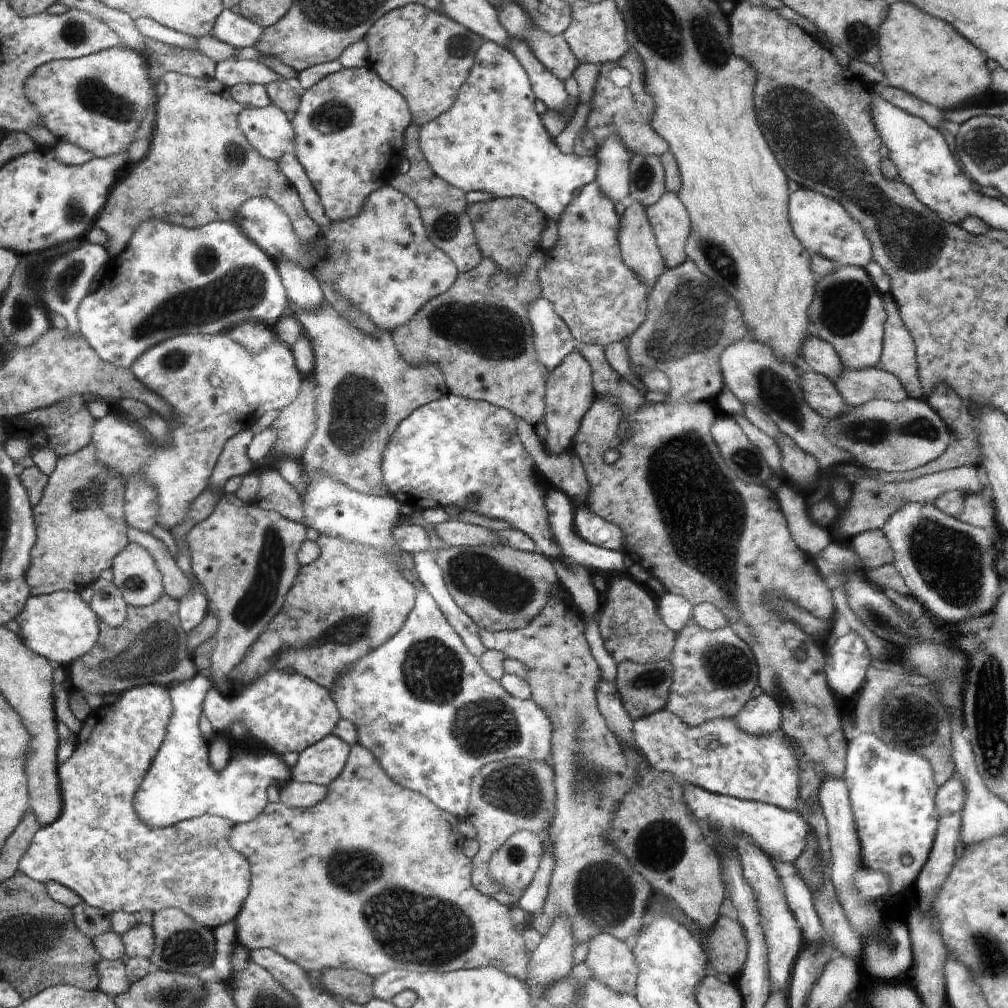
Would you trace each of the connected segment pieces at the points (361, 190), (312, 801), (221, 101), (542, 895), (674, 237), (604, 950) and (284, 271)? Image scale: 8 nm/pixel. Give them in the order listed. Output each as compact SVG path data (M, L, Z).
M363 67L358 69L346 69L342 68L339 72L335 74L330 74L326 76L308 90L301 92L300 104L294 112L293 119L293 128L294 128L294 142L293 150L295 152L296 158L298 158L299 164L302 164L302 168L306 172L306 176L310 180L310 183L314 186L318 197L320 198L320 203L326 212L326 216L331 222L338 222L338 220L348 220L348 218L354 218L362 212L362 206L366 198L369 198L371 193L374 193L374 190L379 190L384 184L386 184L386 178L394 178L394 174L398 172L398 156L402 156L402 138L404 136L404 130L411 126L413 123L412 112L409 110L408 103L404 96L400 92L394 90L393 87L390 87L376 71L372 70L371 67Z
M293 779L280 789L279 801L294 808L311 808L324 800L328 794L328 787L315 783L300 783Z
M170 72L164 81L167 83L168 90L163 97L159 98L157 130L153 137L154 146L152 146L152 152L150 152L148 157L143 162L140 162L122 181L118 182L117 186L114 186L110 194L108 205L100 214L99 220L97 221L96 226L102 228L102 230L106 230L108 238L110 238L110 244L108 244L107 247L109 262L117 256L122 255L122 252L128 249L130 242L132 242L131 239L134 238L136 234L136 230L138 230L144 222L148 222L150 218L160 218L160 220L167 220L168 222L172 222L172 224L181 226L180 224L184 217L184 226L186 226L186 228L198 229L218 221L237 221L238 208L240 208L248 198L273 199L292 220L293 227L297 230L298 238L302 240L302 248L310 248L312 242L316 242L316 238L318 238L318 234L320 234L320 228L317 226L317 223L314 222L312 216L309 215L309 212L305 208L304 200L302 200L298 192L294 190L293 184L286 178L281 167L278 166L277 163L262 158L262 155L258 154L257 150L254 150L252 144L245 138L241 126L238 126L238 118L240 117L243 107L238 103L238 100L232 96L230 87L226 86L226 84L222 84L217 78L197 78L178 72Z
M544 848L544 860L541 862L536 877L532 884L519 896L518 904L520 904L520 909L524 910L530 918L536 918L536 914L542 912L542 906L544 906L548 895L552 870L555 868L554 864L552 848Z
M665 191L656 204L645 206L645 211L667 269L683 265L688 260L686 242L692 226L686 207L677 194Z
M598 934L587 943L589 946L585 961L592 970L592 977L602 980L618 994L634 995L638 963L626 942L610 934Z
M284 258L278 262L278 271L284 280L290 302L302 310L318 310L324 302L319 282L300 264Z

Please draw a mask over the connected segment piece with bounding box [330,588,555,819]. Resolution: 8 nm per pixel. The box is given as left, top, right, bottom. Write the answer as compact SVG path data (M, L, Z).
M416 588L416 601L413 613L409 615L405 625L402 626L401 633L398 633L393 639L387 641L385 645L380 646L374 652L370 652L368 656L360 658L358 662L354 662L346 670L346 676L342 674L342 678L338 678L338 682L334 684L330 696L332 696L332 700L334 700L336 708L338 708L340 719L348 720L356 726L356 732L358 732L357 744L373 752L374 757L381 763L382 769L394 782L400 783L402 787L409 790L425 795L435 806L440 807L442 811L456 815L458 819L468 817L473 778L477 775L478 770L482 769L482 766L490 762L513 757L542 760L542 762L553 766L552 750L555 726L550 722L548 712L532 702L532 699L518 700L510 696L496 679L490 678L488 672L481 666L480 660L469 651L469 648L465 646L465 642L462 642L461 636L454 631L452 624L442 614L441 608L437 606L436 600L429 594L426 588L425 590L423 588Z

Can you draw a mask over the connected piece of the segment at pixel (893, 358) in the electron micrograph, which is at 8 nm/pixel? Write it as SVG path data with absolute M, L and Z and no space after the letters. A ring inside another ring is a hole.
M890 292L882 293L881 300L887 315L884 324L883 350L878 369L899 379L909 398L925 398L918 376L915 342L899 313L899 306Z

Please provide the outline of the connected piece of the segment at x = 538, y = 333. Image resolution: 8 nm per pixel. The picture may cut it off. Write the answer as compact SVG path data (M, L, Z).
M540 297L530 302L529 318L534 330L538 362L542 362L546 368L548 380L550 372L573 353L577 343L569 326L557 315L556 308L549 299Z

